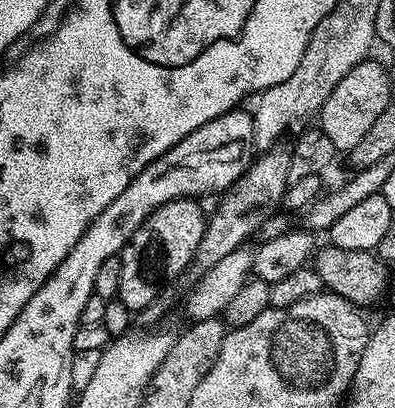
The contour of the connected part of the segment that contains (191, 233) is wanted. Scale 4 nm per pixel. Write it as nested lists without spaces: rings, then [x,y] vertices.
[[[179,197],[158,207],[134,231],[132,240],[119,253],[122,263],[122,283],[118,300],[133,311],[145,309],[176,276],[187,269],[197,256],[198,243],[202,243],[206,209],[199,200]]]

